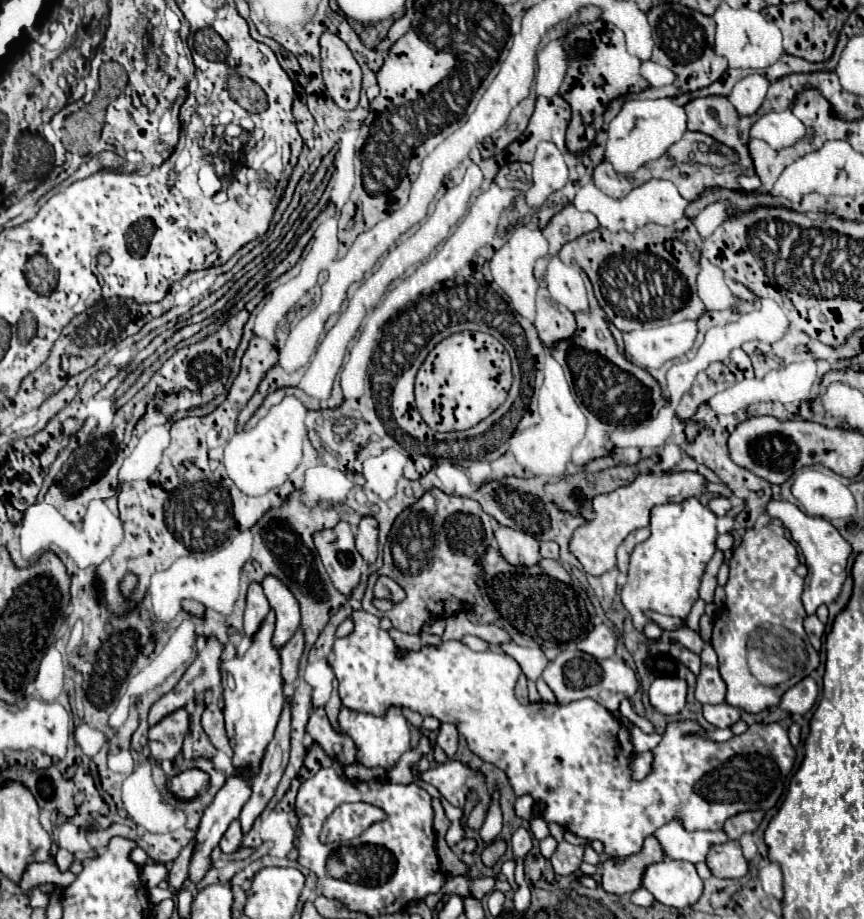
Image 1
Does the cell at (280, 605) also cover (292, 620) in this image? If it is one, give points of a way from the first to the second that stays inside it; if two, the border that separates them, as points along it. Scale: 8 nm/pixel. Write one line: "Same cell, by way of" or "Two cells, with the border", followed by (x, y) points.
Same cell, by way of (290, 610)

